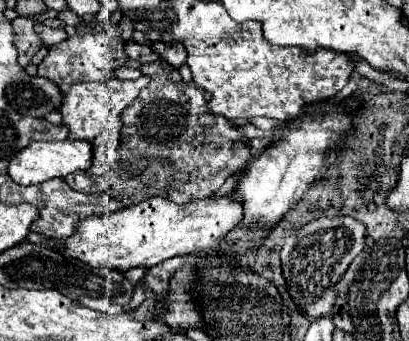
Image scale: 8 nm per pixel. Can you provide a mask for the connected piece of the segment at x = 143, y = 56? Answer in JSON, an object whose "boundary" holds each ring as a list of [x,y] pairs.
{"boundary":[[[133,40],[125,42],[125,54],[137,62],[155,62],[159,60],[159,54],[155,54],[147,44],[137,44]]]}

